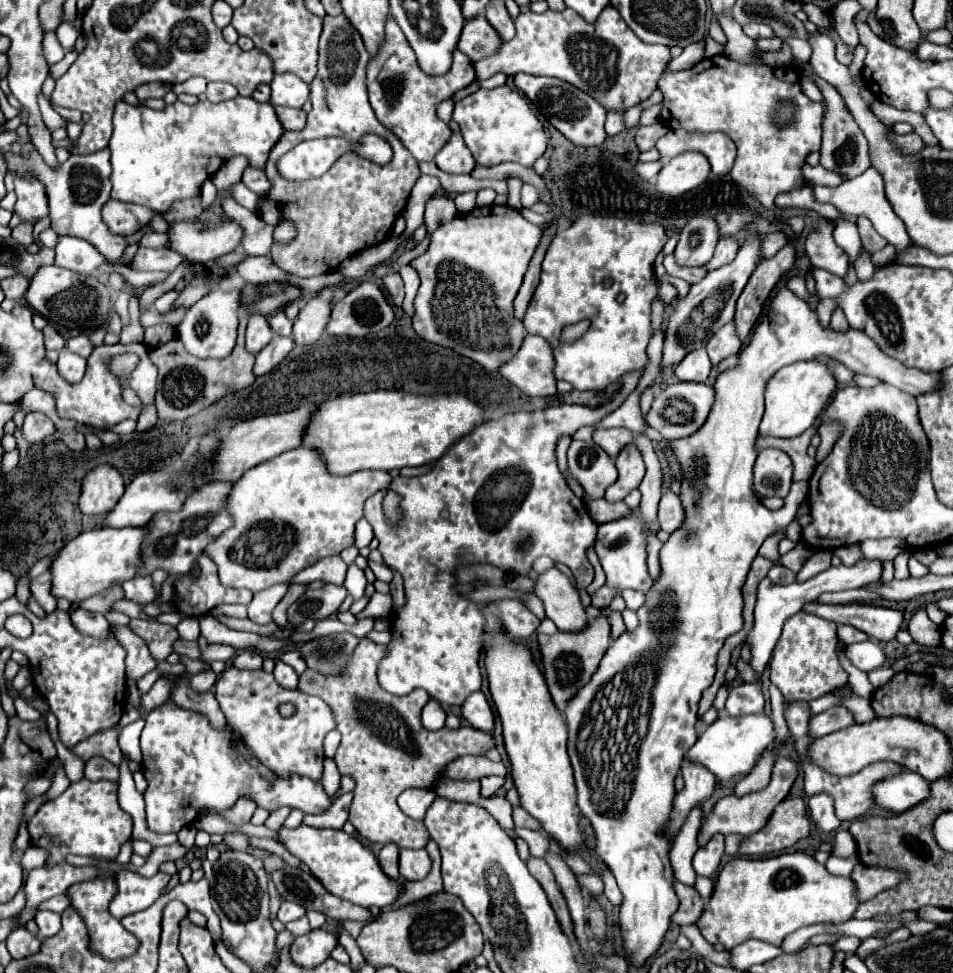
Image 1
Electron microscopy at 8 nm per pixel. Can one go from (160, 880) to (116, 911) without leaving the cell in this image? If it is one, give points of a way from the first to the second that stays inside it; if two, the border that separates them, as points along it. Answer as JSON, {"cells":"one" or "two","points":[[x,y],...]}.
{"cells":"one","points":[[143,899],[123,900]]}

